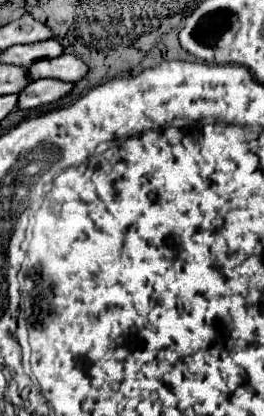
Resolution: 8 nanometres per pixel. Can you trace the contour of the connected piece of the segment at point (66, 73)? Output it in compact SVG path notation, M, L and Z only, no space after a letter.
M59 55L55 59L39 59L39 63L33 63L27 69L27 77L33 79L41 79L41 77L53 77L59 81L67 81L67 83L75 83L79 79L83 79L87 75L87 65L79 63L79 59L75 55Z

